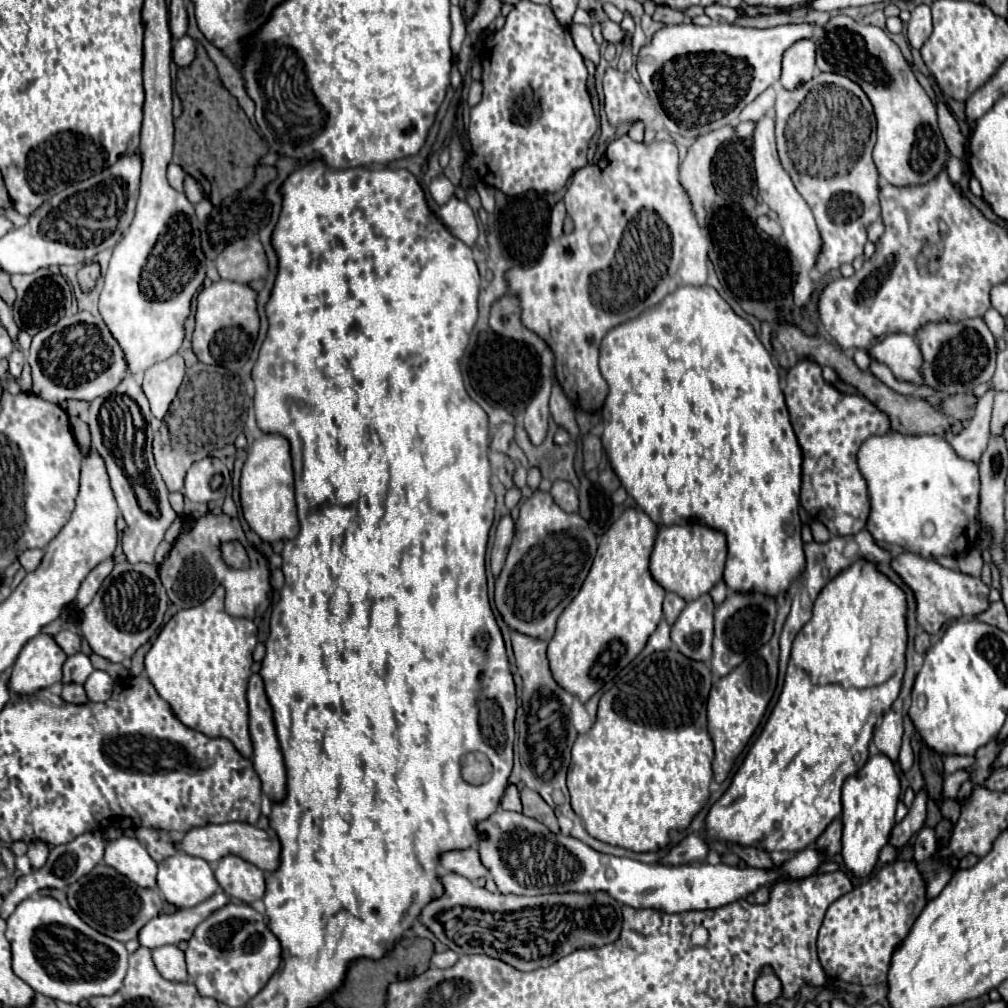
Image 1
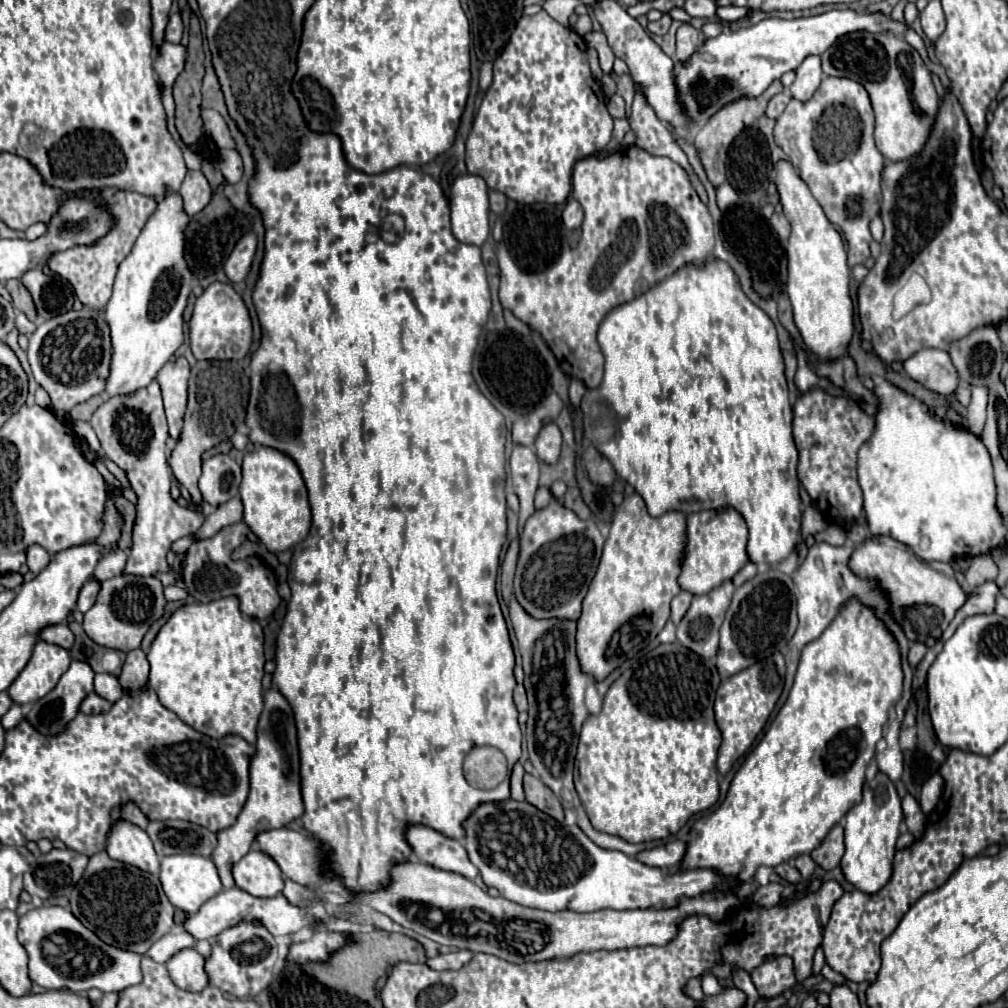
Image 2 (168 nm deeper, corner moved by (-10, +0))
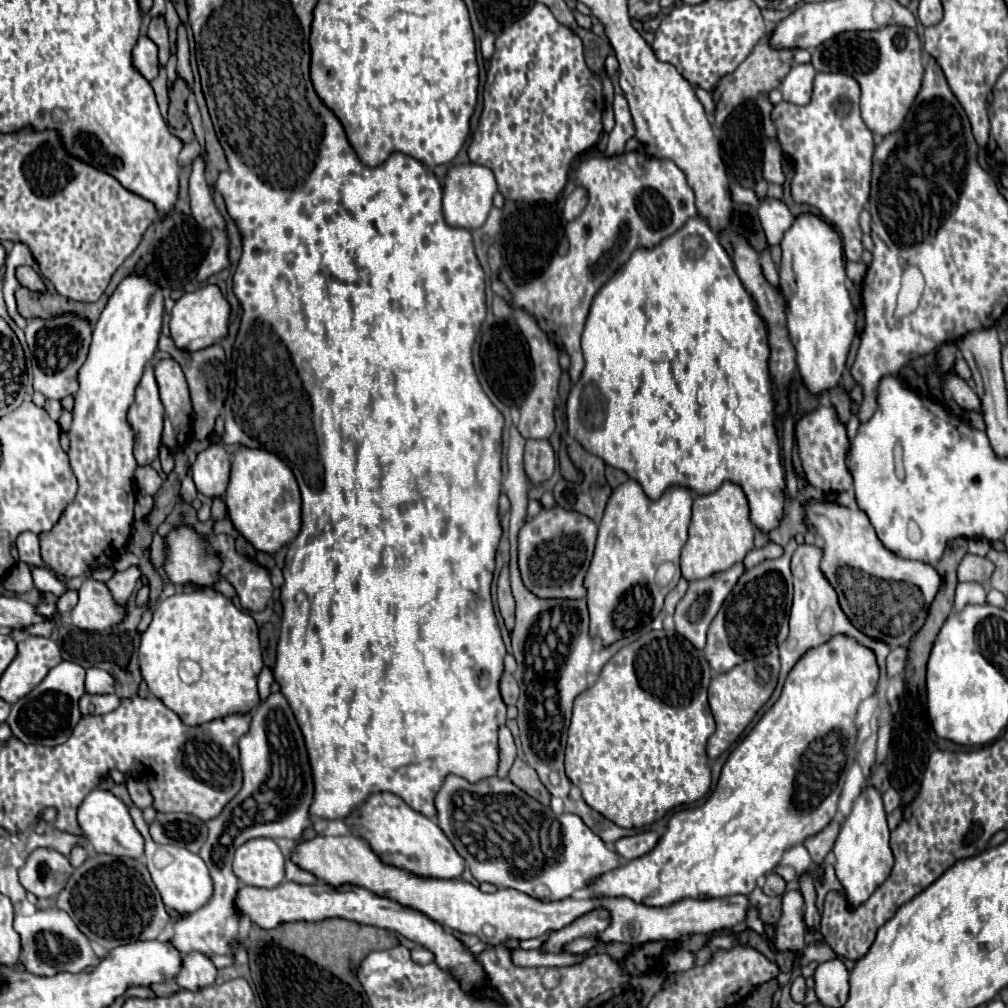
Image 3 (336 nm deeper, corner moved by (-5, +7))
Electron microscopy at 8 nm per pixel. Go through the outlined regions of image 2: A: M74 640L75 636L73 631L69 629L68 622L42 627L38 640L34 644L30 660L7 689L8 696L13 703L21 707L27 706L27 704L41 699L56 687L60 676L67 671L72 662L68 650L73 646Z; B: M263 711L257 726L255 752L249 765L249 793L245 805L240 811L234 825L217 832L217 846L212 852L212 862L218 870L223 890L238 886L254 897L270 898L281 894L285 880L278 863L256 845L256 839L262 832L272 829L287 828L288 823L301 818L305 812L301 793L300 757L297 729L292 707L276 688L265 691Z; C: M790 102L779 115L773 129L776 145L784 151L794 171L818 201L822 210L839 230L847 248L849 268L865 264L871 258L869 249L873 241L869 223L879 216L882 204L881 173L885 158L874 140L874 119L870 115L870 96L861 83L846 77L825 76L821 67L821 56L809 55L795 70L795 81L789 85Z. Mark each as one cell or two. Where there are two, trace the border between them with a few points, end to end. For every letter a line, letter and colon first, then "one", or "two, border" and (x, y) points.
A: two, border (38, 640), (52, 642), (67, 650)
B: two, border (255, 845), (232, 866), (231, 875), (235, 885)
C: two, border (824, 75), (816, 90), (807, 100), (791, 98)

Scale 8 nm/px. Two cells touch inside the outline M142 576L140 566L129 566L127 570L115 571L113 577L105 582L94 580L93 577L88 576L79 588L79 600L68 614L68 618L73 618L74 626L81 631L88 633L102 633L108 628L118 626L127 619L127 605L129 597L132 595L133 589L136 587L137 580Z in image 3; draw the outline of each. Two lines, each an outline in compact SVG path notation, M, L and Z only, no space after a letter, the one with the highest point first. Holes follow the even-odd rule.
M129 566L127 570L115 571L115 574L107 581L106 585L117 602L120 604L127 603L140 576L142 576L140 566Z
M88 576L79 588L79 600L68 614L74 626L88 633L102 633L127 619L127 605L115 600L105 582Z

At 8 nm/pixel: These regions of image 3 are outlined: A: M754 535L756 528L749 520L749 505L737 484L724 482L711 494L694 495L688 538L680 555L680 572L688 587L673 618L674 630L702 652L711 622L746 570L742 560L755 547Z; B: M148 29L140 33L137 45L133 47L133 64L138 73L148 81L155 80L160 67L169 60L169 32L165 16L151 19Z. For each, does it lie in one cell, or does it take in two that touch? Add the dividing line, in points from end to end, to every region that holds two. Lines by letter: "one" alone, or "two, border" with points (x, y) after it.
A: two, border (741, 562), (738, 561), (728, 568), (687, 582)
B: two, border (145, 31), (146, 35), (158, 48), (160, 66)

